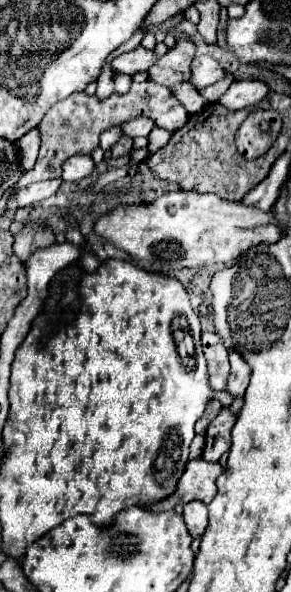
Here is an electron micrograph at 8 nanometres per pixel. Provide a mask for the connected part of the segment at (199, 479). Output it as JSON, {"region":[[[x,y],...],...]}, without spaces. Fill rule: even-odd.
{"region":[[[205,458],[189,460],[185,474],[177,484],[177,490],[169,494],[169,498],[149,504],[149,510],[155,510],[155,512],[171,510],[175,504],[185,504],[191,500],[201,500],[209,504],[215,498],[215,492],[217,492],[215,480],[221,472],[223,472],[223,466],[219,462],[205,462]]]}

